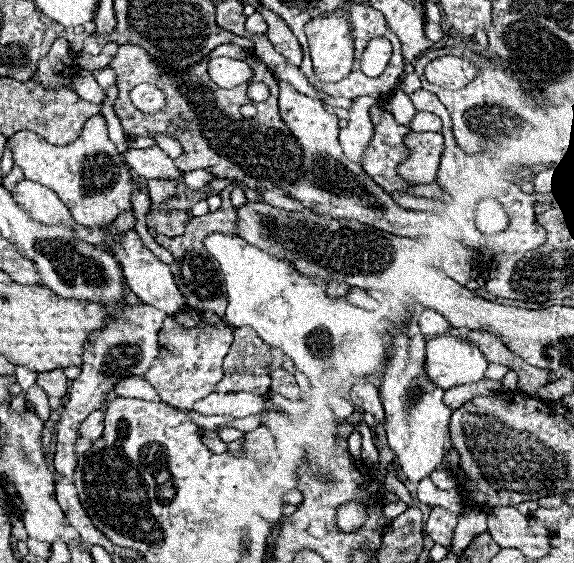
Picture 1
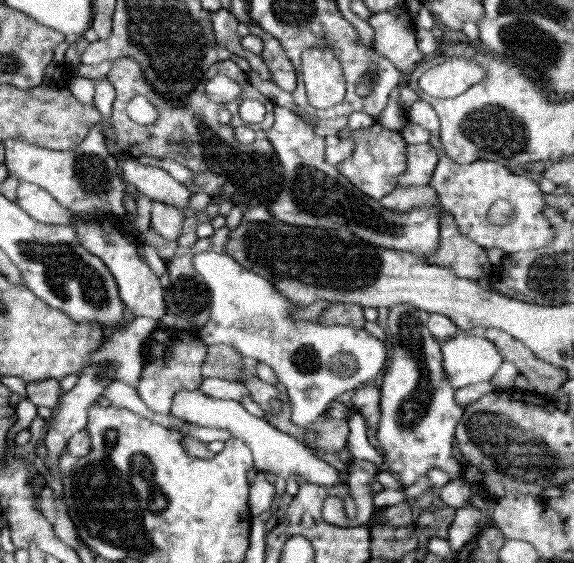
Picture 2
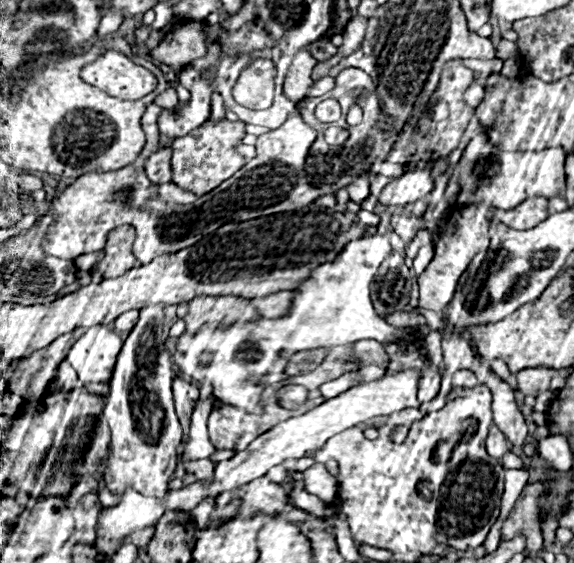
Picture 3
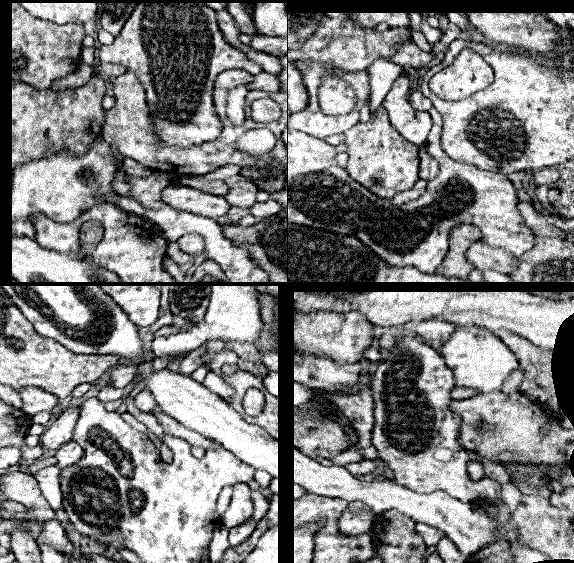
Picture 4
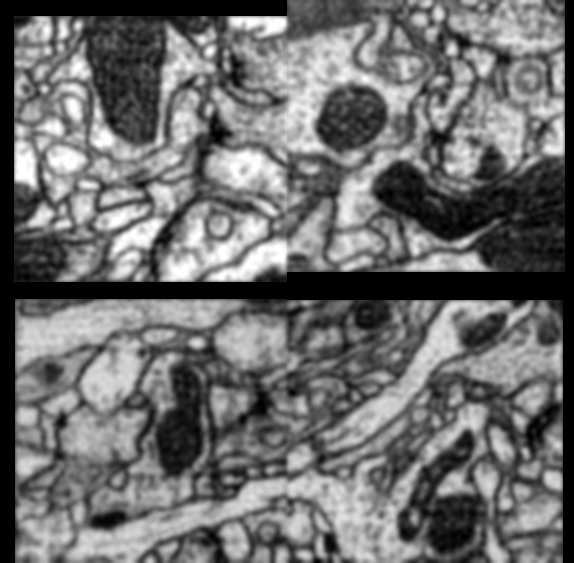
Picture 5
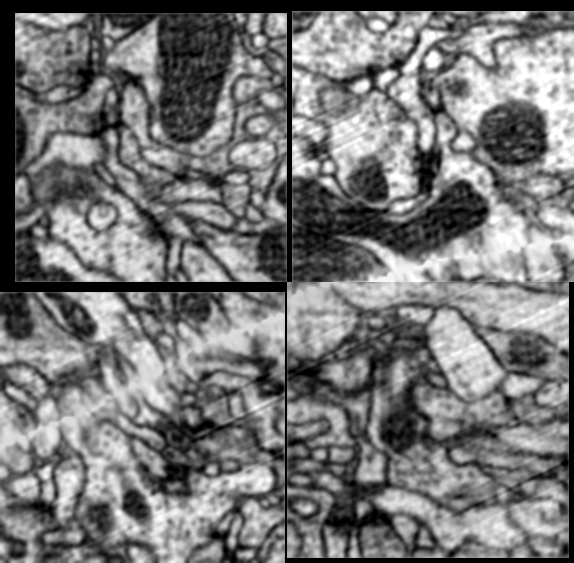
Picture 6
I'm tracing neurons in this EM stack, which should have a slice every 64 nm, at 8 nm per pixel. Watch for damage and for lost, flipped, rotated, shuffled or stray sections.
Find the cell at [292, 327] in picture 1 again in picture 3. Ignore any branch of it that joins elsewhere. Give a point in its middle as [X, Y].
[334, 311]

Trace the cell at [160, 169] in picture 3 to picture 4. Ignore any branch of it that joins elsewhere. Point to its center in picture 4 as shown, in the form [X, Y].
[429, 168]

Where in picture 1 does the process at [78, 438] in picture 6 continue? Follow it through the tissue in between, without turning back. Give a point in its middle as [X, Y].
[216, 516]

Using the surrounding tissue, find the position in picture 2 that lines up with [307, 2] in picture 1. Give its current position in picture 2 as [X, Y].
[301, 25]

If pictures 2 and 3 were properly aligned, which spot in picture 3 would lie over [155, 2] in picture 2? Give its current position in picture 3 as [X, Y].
[423, 4]

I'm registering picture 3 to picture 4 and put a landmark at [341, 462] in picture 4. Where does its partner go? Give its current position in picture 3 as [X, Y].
[217, 455]

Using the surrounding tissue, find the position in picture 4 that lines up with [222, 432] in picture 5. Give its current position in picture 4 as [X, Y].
[361, 425]

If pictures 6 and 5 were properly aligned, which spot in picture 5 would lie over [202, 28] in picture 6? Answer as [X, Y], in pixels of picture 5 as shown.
[118, 34]

